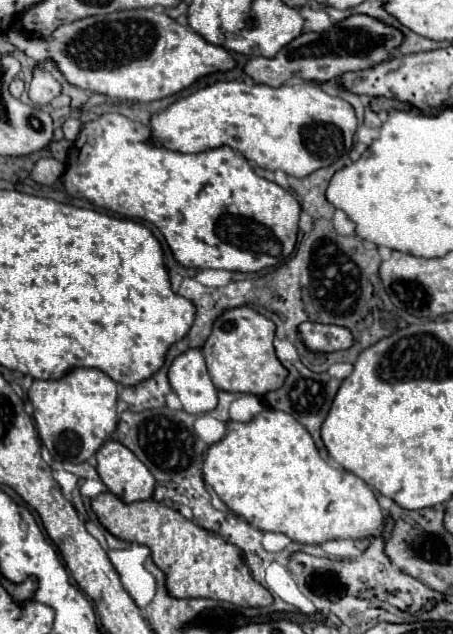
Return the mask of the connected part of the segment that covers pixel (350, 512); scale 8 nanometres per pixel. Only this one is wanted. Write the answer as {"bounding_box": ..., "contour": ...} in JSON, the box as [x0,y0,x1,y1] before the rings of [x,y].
{"bounding_box":[203,409,385,545],"contour":[[[265,409],[249,423],[229,421],[225,439],[209,447],[207,459],[203,463],[203,479],[215,489],[221,501],[249,525],[261,531],[283,533],[297,543],[321,545],[331,539],[357,541],[381,535],[385,527],[383,509],[369,485],[357,475],[335,469],[327,461],[323,461],[309,431],[305,431],[305,427],[297,423],[297,419],[285,415],[285,411]]]}

